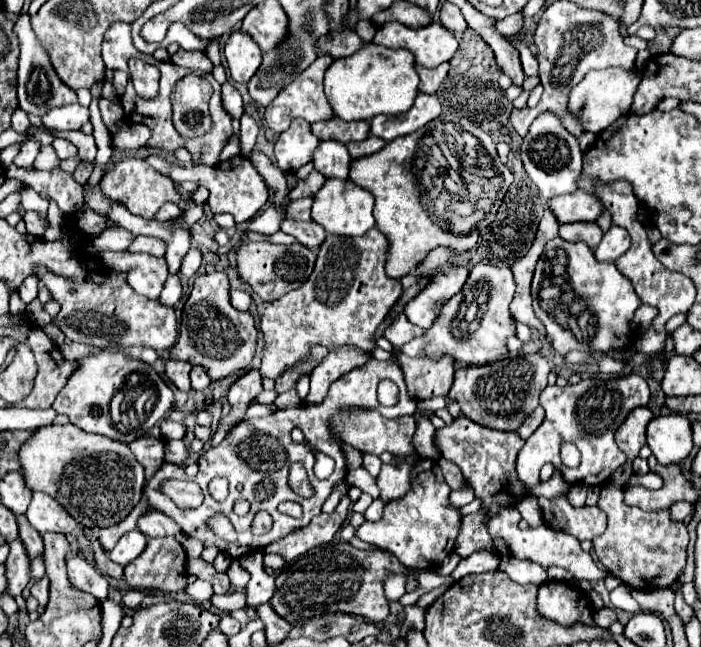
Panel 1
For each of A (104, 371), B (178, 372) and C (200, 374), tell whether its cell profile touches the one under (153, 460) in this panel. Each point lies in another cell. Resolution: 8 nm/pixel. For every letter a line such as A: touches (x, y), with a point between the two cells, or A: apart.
A: touches (136, 438)
B: apart
C: apart

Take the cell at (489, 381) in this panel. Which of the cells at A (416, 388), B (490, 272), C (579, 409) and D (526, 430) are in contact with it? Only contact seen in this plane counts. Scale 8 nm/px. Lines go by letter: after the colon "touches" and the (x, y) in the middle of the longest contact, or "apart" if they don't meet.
A: touches (452, 383)
B: touches (488, 363)
C: touches (540, 394)
D: touches (528, 415)

